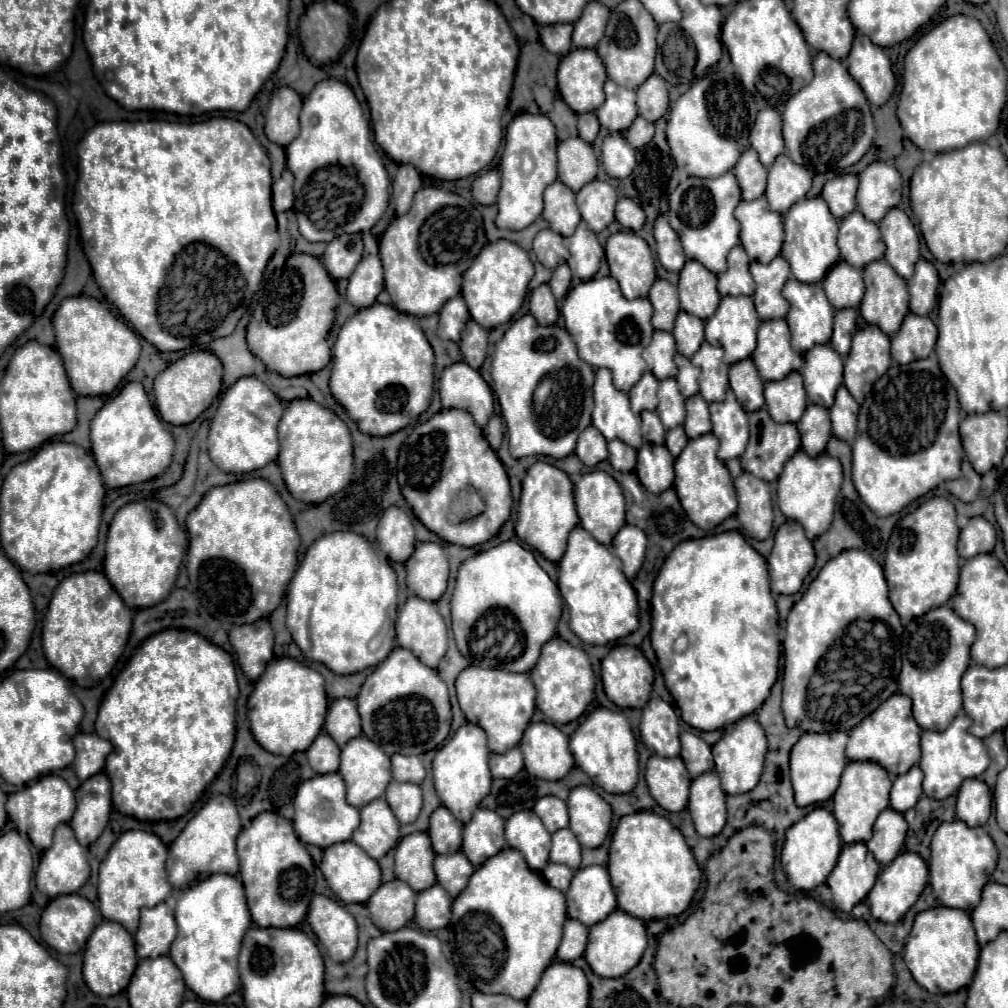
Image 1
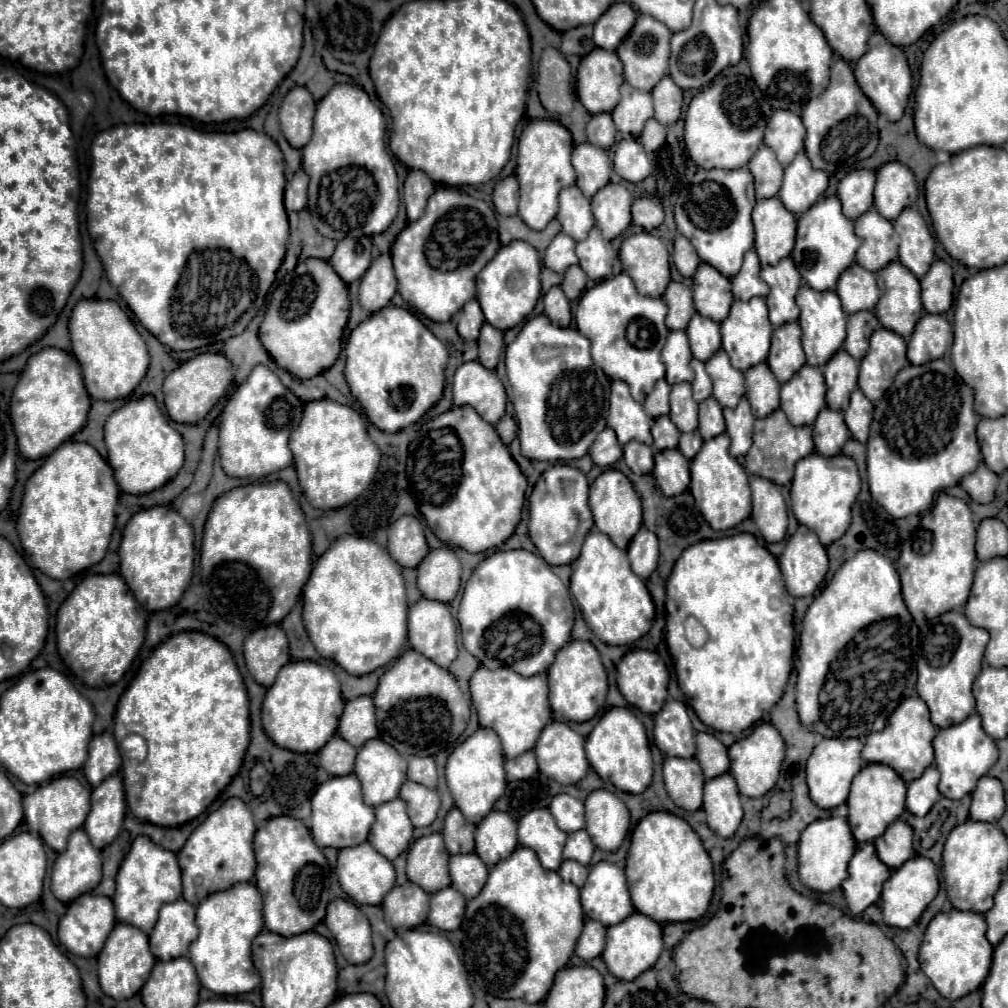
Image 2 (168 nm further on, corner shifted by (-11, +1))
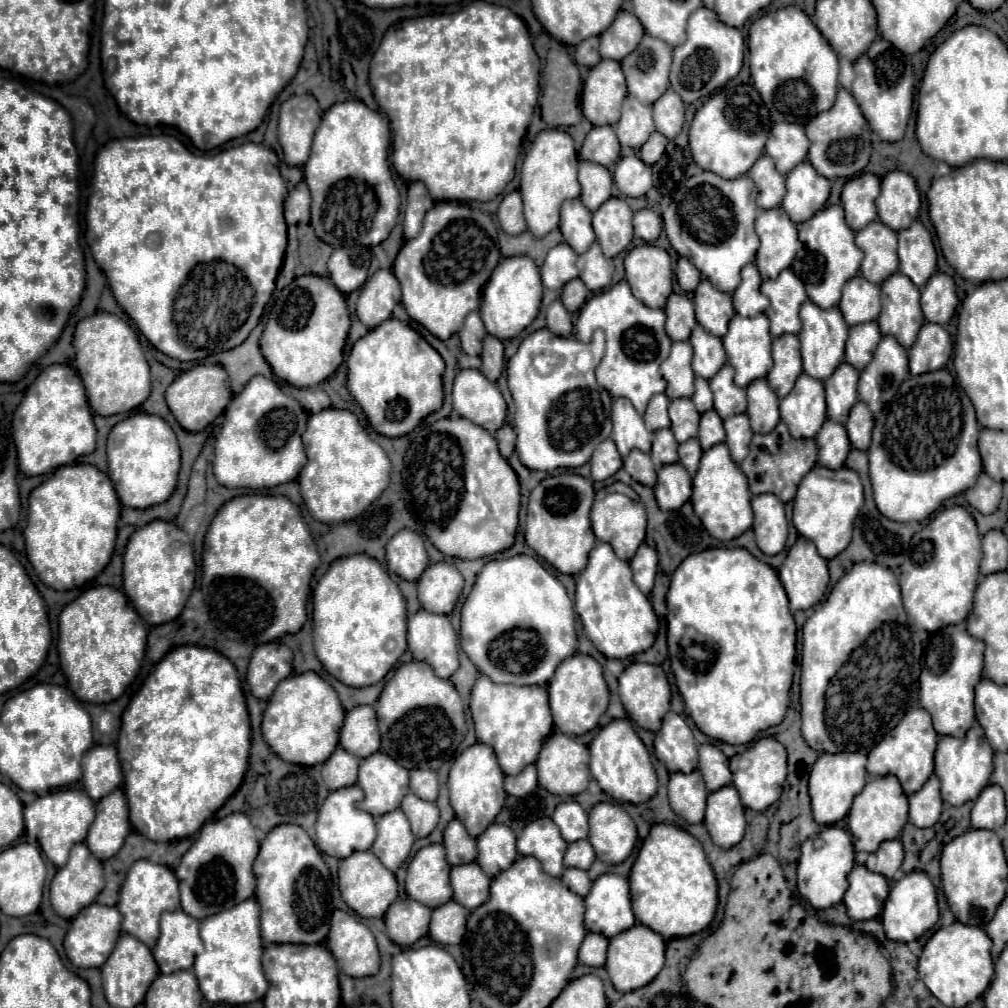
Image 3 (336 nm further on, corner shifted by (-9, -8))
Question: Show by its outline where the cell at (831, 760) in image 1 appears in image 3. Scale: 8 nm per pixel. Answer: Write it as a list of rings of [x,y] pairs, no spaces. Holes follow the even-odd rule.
[[[841,752],[841,754],[821,754],[815,762],[809,778],[809,794],[813,806],[815,822],[827,826],[843,820],[851,808],[853,798],[861,792],[867,784],[867,770],[865,770],[865,752]]]

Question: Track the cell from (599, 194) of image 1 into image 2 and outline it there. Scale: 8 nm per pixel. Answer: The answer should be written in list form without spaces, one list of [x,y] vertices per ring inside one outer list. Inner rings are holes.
[[[609,183],[591,197],[595,225],[605,239],[611,241],[627,229],[631,223],[631,203],[631,193],[619,183]]]

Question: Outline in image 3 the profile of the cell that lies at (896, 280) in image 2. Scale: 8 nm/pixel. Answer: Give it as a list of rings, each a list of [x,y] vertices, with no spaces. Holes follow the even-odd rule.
[[[895,272],[881,284],[883,310],[877,318],[883,334],[895,336],[903,348],[911,348],[919,328],[923,326],[923,312],[919,304],[919,288],[901,272]]]

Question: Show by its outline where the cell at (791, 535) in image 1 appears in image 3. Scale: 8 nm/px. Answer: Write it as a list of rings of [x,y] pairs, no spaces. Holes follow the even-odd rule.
[[[801,536],[787,552],[783,566],[779,568],[779,578],[789,596],[789,610],[807,610],[825,596],[829,584],[827,560],[819,556],[811,540]]]

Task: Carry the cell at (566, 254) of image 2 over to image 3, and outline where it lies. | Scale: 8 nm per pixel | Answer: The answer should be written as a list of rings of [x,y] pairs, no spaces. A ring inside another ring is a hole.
[[[557,244],[549,250],[545,264],[541,266],[541,280],[545,288],[563,288],[569,280],[579,276],[579,270],[575,266],[577,254],[569,244]]]

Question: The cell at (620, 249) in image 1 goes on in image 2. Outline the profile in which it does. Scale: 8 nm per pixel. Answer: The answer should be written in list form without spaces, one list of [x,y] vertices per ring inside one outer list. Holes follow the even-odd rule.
[[[651,233],[631,235],[623,241],[619,259],[623,271],[631,275],[637,291],[649,297],[661,297],[671,281],[669,253],[659,237]]]

